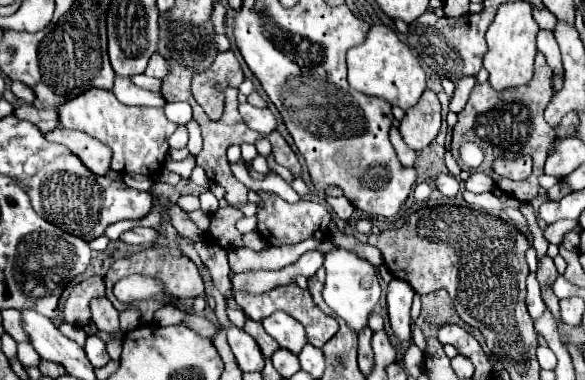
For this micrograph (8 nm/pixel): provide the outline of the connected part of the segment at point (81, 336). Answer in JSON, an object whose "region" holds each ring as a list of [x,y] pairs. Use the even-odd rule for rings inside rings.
{"region":[[[60,324],[60,326],[58,326],[58,330],[60,330],[66,338],[74,340],[74,342],[76,342],[76,344],[80,344],[80,346],[84,346],[84,342],[86,342],[86,338],[88,338],[88,334],[86,334],[82,328],[72,326],[72,324]]]}

